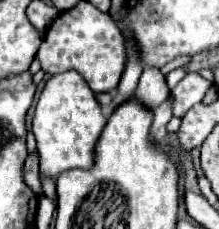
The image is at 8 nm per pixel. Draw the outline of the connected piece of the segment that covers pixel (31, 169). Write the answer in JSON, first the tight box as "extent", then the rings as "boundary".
{"extent":[24,154,44,196],"boundary":[[[30,154],[28,160],[26,160],[26,170],[24,170],[24,180],[26,184],[38,194],[38,196],[44,196],[42,194],[42,188],[40,188],[40,178],[38,178],[38,154]]]}

